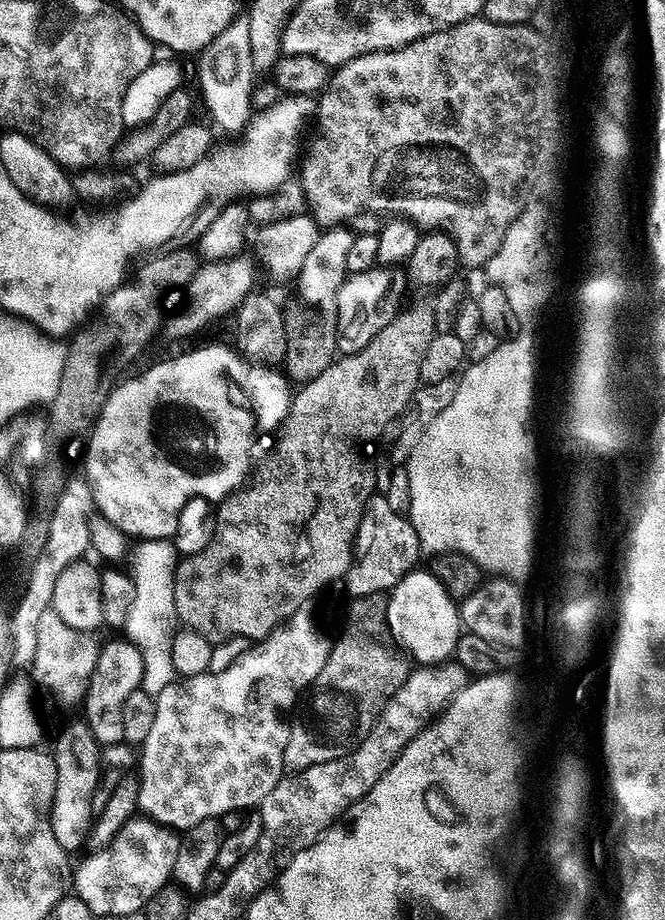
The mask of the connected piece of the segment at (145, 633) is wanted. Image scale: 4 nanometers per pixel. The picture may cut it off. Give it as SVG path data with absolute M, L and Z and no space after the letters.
M141 539L131 553L131 560L130 575L134 582L134 606L130 606L130 618L126 618L122 632L130 643L138 646L142 654L143 690L156 697L165 686L172 683L176 674L171 660L172 637L178 624L172 573L178 563L178 553L171 539Z

